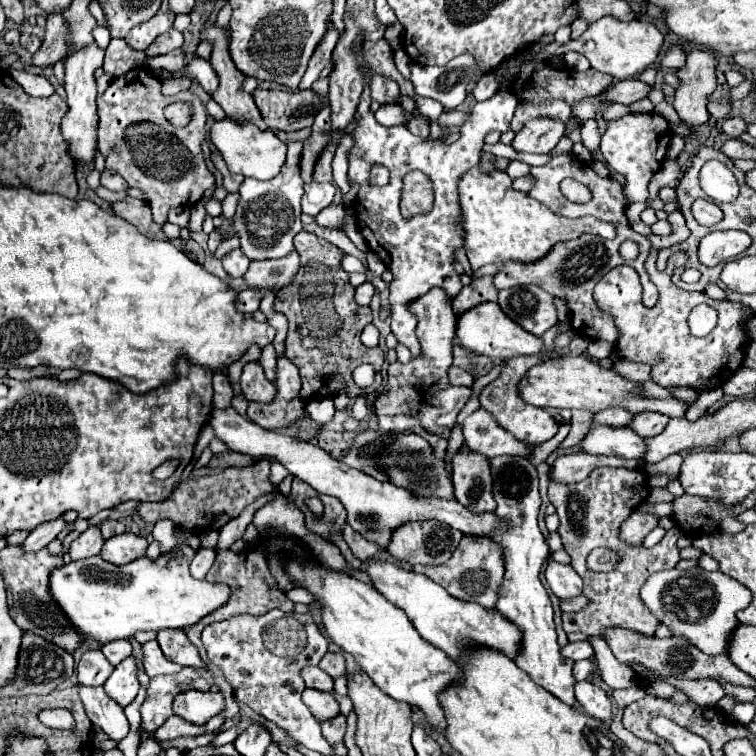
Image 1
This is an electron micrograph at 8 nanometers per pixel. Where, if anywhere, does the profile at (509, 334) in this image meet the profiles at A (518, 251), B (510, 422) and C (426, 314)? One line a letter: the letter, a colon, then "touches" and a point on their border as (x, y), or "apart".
A: apart
B: touches (523, 355)
C: touches (456, 329)

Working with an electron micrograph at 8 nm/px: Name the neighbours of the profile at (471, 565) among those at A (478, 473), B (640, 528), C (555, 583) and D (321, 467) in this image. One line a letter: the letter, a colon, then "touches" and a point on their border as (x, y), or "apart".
A: apart
B: apart
C: apart
D: touches (478, 536)

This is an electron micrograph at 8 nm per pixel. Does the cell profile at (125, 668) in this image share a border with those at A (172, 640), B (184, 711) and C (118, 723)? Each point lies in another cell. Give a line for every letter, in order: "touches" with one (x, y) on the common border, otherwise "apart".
A: apart
B: apart
C: touches (112, 699)

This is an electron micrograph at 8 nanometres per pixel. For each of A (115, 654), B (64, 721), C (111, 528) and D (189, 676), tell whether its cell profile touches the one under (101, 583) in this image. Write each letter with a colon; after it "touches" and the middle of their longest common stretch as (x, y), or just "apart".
A: touches (114, 639)
B: apart
C: apart
D: apart

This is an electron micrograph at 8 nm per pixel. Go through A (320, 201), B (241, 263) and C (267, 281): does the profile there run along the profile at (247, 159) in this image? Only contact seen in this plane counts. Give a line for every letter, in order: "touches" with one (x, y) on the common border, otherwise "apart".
A: apart
B: apart
C: apart

